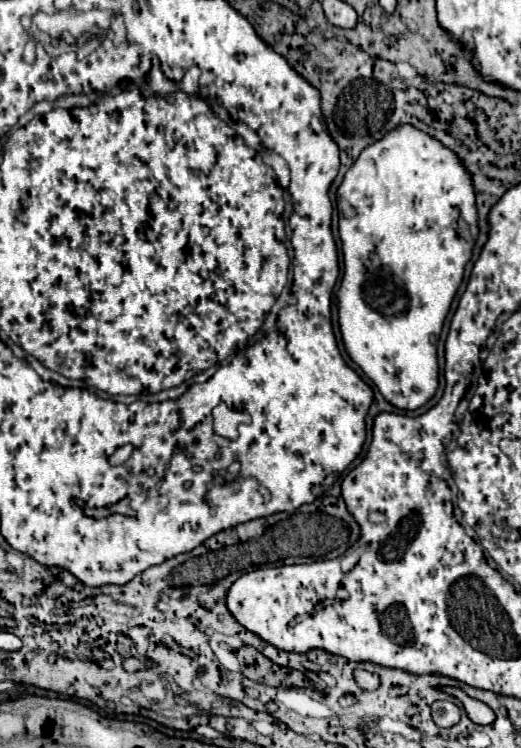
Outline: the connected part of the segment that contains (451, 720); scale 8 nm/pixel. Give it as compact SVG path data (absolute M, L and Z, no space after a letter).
M434 702L432 704L432 720L440 726L440 728L450 728L454 724L458 724L460 720L460 710L454 702Z

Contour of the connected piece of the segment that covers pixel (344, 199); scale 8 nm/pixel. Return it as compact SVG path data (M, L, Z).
M400 126L380 142L362 150L336 190L344 278L336 292L338 324L348 356L396 408L416 410L438 388L436 338L452 298L462 282L464 266L478 236L478 212L472 180L458 156L414 126Z

